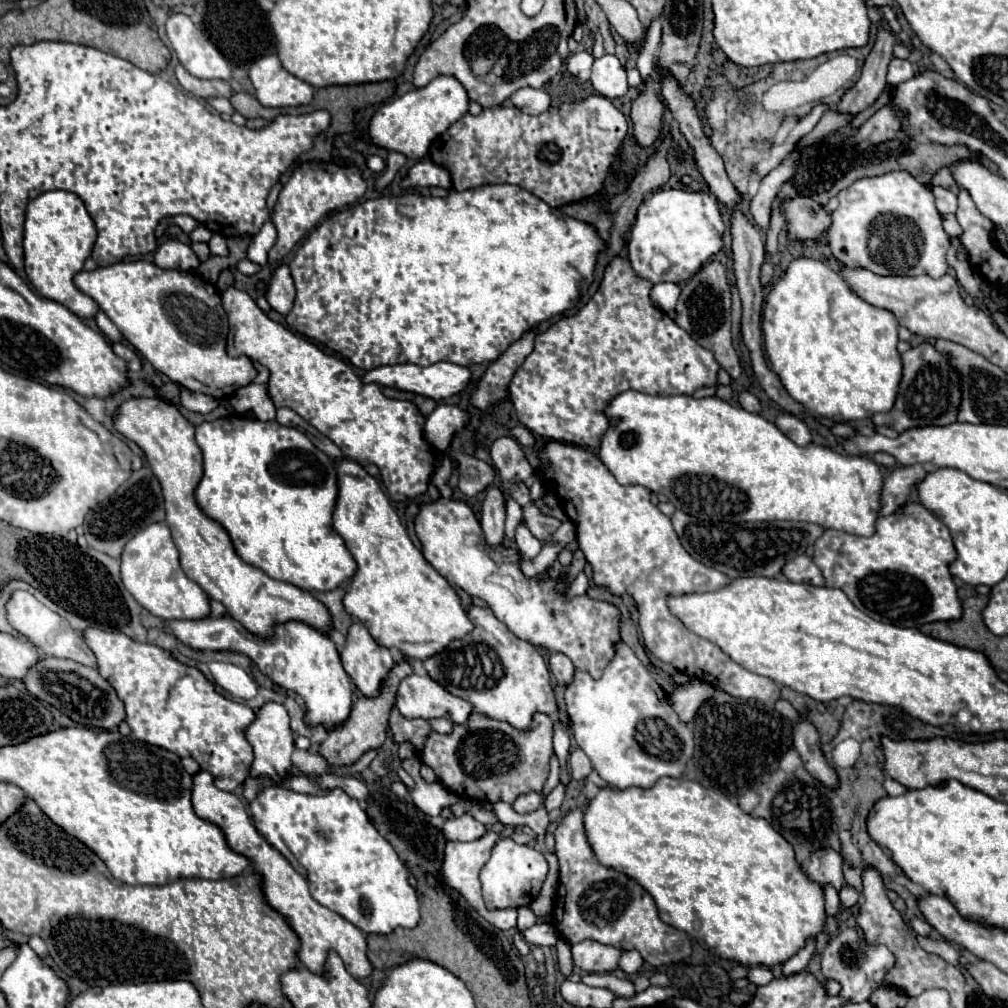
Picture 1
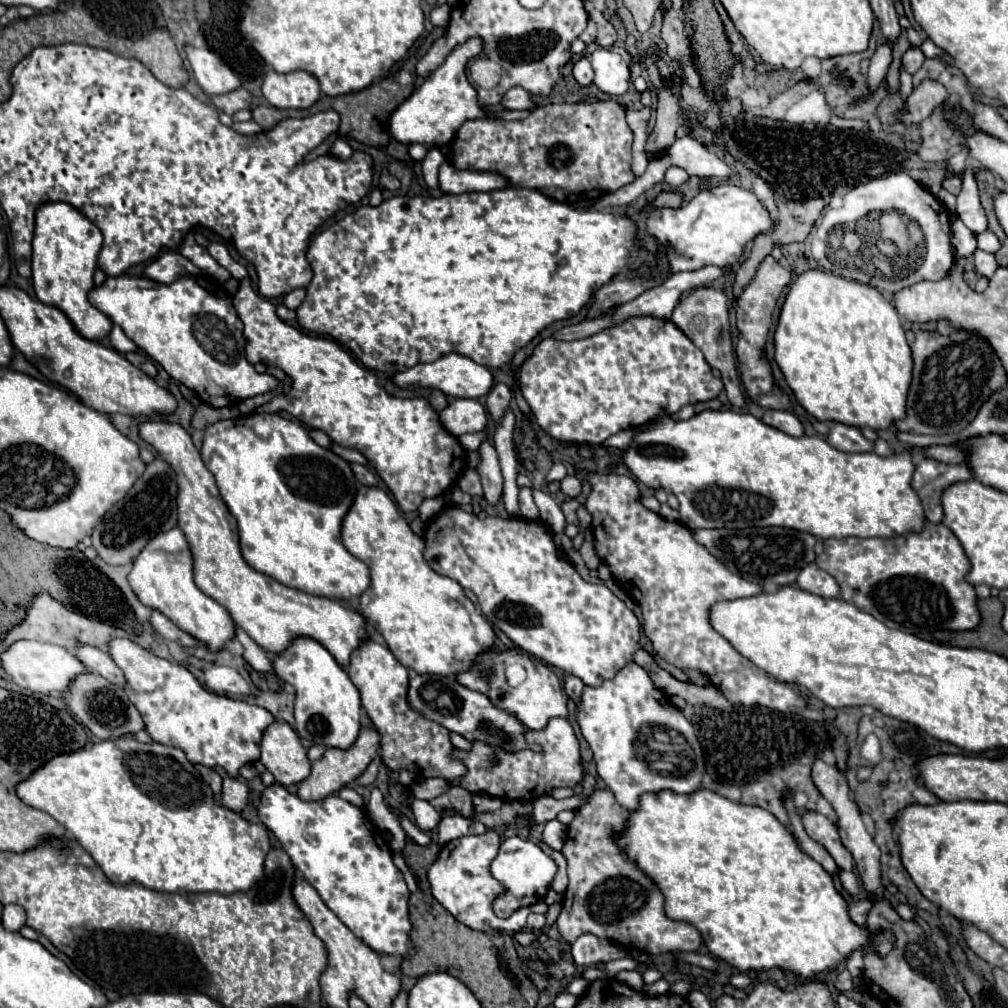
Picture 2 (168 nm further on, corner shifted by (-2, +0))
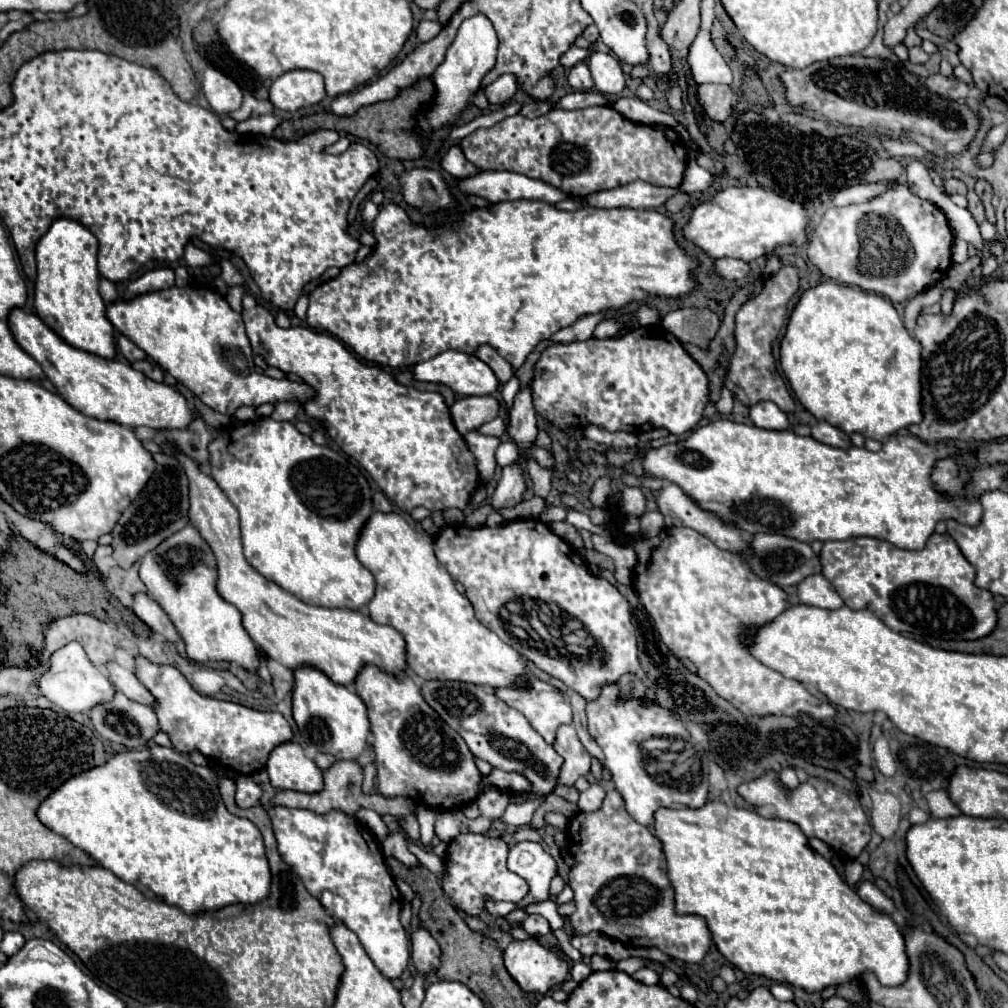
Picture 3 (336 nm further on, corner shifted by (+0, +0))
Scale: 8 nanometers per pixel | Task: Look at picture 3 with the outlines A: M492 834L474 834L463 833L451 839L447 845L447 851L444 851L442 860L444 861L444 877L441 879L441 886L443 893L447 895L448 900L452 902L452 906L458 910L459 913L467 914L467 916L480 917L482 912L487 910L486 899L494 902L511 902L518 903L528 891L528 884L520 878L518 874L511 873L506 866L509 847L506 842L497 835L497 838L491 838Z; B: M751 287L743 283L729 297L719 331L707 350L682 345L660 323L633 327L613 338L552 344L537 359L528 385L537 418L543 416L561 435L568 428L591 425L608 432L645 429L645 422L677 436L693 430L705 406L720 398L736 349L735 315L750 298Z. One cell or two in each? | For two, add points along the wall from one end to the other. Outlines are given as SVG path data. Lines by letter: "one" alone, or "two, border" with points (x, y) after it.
A: one
B: two, border (684, 345), (684, 349), (694, 359), (708, 379), (710, 401)

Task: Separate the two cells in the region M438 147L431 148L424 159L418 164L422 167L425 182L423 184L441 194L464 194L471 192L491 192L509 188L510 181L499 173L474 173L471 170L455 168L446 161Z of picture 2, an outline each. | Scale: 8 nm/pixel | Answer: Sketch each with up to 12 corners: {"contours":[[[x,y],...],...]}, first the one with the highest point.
{"contours":[[[438,147],[418,164],[429,190],[439,190],[438,170],[446,162]],[[451,162],[438,170],[441,194],[509,188],[499,173],[474,173]]]}

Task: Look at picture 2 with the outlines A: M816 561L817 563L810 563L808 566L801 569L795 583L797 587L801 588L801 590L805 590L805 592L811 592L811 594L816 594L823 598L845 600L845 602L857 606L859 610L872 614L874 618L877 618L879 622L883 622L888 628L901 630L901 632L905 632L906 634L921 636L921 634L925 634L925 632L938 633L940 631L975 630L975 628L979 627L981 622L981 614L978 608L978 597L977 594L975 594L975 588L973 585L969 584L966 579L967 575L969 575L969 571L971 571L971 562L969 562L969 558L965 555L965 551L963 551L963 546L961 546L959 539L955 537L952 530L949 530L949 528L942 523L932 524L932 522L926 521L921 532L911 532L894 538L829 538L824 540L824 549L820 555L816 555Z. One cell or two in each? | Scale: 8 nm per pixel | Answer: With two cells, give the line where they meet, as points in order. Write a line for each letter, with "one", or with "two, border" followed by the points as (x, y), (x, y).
A: two, border (816, 564), (836, 581), (840, 598)

